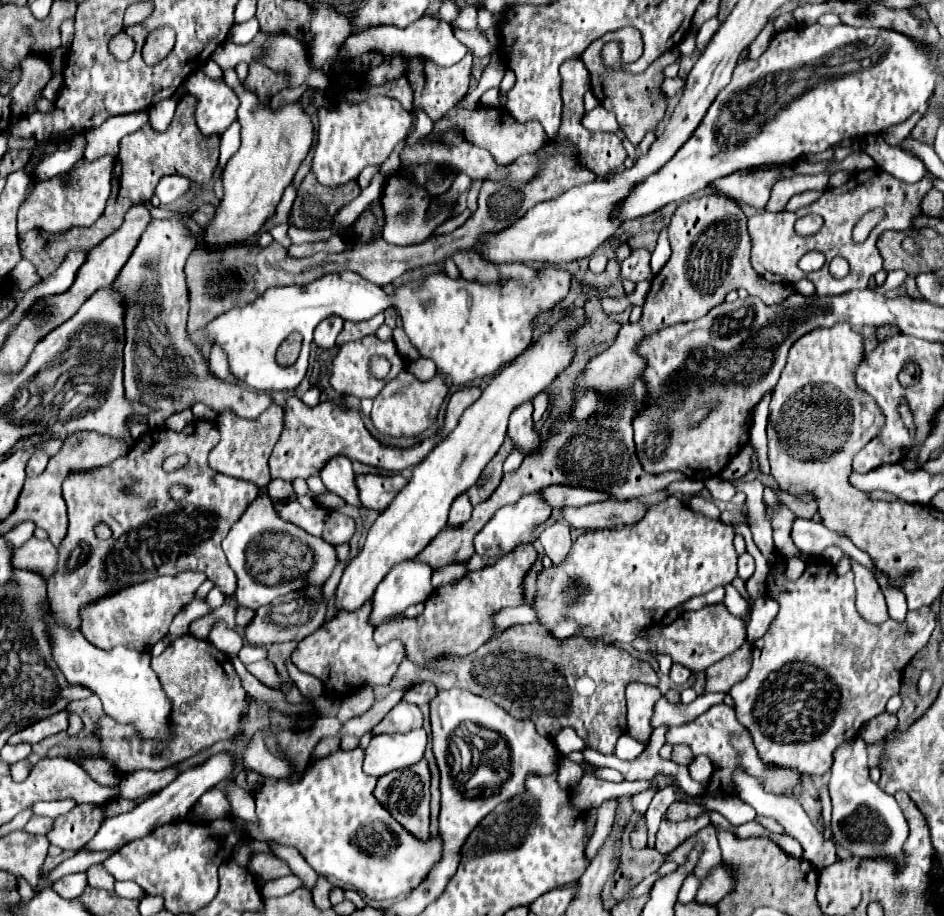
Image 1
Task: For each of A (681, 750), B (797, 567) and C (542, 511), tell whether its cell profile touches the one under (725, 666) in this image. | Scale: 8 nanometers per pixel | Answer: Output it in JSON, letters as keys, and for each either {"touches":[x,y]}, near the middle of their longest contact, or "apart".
{"A":"apart","B":"apart","C":"apart"}

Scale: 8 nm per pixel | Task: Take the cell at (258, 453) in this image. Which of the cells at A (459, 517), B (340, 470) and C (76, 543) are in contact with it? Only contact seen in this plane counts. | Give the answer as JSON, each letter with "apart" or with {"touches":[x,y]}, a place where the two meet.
{"A":"apart","B":"apart","C":{"touches":[222,472]}}

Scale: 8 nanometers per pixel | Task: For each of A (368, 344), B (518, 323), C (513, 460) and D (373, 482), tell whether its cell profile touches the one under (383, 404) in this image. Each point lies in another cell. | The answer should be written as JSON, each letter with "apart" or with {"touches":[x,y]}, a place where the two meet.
{"A":{"touches":[398,374]},"B":{"touches":[445,380]},"C":"apart","D":"apart"}

